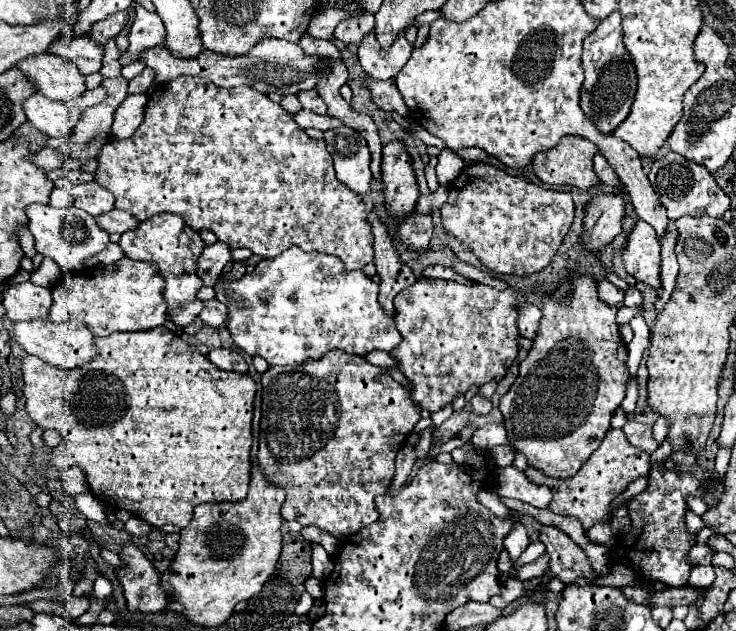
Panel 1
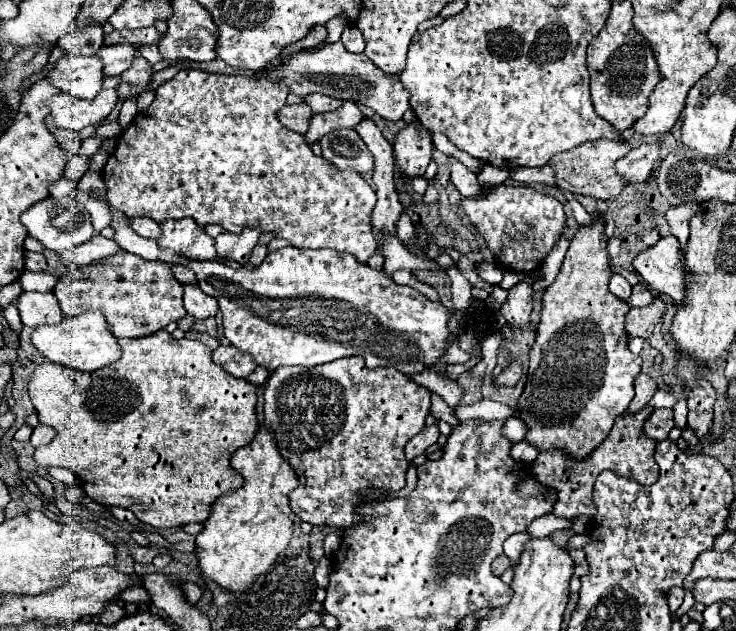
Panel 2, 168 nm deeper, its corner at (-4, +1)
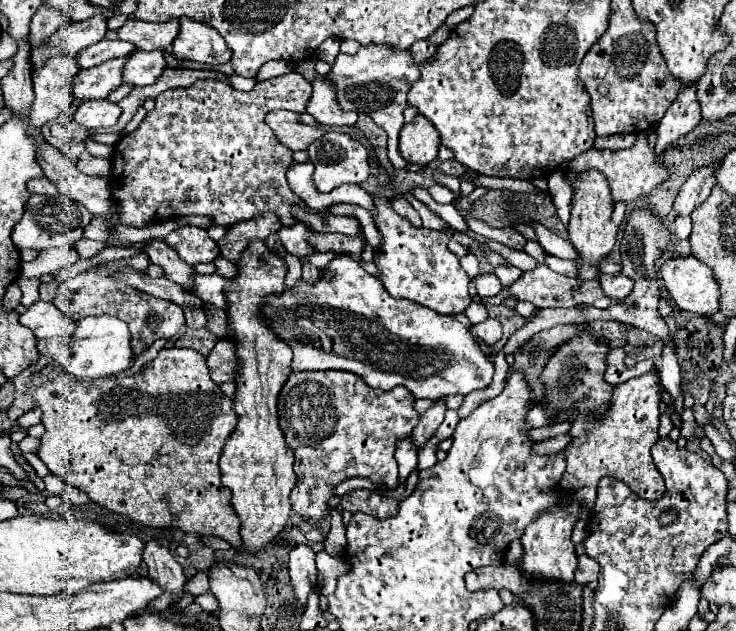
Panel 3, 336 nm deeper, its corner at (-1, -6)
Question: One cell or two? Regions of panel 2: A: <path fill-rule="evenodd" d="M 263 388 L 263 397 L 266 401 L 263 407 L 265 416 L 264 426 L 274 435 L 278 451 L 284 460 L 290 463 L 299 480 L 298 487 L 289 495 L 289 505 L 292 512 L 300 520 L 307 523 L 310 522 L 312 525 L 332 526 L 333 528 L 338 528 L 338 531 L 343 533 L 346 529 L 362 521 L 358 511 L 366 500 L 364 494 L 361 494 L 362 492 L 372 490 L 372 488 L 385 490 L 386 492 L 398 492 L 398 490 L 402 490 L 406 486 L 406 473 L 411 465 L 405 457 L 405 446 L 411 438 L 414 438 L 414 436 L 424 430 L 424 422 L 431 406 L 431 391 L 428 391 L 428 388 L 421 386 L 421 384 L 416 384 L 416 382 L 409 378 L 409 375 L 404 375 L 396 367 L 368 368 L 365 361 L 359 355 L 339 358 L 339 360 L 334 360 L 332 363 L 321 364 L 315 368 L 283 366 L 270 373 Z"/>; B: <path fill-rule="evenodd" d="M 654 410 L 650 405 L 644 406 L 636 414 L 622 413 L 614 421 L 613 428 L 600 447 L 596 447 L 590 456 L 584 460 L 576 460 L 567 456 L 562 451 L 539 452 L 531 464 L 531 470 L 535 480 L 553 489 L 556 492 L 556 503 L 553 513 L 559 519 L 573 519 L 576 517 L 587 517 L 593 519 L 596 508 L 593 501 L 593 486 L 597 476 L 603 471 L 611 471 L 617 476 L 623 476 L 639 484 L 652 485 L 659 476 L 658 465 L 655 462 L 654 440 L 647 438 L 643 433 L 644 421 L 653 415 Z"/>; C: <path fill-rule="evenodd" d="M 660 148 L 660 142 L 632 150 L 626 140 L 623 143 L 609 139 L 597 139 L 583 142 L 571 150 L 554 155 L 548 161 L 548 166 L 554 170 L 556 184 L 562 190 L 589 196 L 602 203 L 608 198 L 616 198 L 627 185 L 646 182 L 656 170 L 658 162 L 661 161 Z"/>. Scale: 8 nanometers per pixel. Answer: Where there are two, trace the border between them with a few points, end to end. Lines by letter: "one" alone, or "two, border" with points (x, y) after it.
A: one
B: one
C: two, border (630, 148), (613, 164), (613, 168), (627, 184)

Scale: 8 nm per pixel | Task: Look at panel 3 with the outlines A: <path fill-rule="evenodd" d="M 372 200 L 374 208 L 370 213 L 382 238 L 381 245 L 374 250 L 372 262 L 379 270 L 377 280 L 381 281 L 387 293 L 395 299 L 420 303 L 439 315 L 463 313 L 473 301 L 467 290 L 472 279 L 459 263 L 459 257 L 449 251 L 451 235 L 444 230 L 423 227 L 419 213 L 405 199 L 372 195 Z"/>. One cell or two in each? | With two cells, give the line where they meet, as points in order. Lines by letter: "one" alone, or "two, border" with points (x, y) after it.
A: two, border (390, 199), (390, 206), (398, 214), (415, 226), (422, 226)

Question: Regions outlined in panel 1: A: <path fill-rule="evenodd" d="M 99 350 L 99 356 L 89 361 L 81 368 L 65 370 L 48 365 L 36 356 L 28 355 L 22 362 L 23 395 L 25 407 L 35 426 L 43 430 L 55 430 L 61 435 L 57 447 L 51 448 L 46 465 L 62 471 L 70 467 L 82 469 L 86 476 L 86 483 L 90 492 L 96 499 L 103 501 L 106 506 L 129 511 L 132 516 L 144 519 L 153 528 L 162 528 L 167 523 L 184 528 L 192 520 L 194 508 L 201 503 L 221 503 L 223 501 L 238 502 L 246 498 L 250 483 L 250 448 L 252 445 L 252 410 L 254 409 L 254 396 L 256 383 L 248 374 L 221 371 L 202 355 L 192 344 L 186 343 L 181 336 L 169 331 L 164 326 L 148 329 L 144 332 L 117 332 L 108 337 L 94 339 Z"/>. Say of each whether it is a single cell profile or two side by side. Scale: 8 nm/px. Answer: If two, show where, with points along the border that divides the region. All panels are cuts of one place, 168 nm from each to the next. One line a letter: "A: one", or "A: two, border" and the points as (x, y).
A: one

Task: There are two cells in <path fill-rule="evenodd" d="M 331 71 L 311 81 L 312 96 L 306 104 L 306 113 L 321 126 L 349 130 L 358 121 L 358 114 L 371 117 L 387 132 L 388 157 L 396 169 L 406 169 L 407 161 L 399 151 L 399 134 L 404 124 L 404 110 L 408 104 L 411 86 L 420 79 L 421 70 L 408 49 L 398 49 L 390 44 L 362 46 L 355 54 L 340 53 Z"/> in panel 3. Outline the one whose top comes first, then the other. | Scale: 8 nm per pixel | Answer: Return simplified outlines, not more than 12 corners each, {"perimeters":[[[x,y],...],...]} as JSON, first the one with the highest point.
{"perimeters":[[[409,48],[341,52],[326,78],[341,109],[371,117],[399,151],[408,93],[421,73]],[[326,76],[311,81],[306,113],[321,126],[349,130],[358,112],[341,109]]]}

